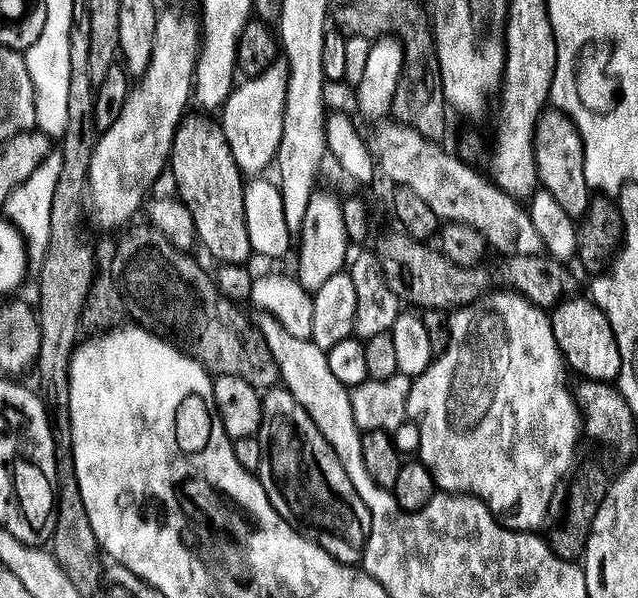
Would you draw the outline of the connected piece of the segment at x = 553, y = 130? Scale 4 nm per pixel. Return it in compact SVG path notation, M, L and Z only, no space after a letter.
M546 108L537 120L537 130L533 136L533 154L540 188L548 191L559 202L559 207L567 211L567 215L574 219L584 217L589 209L591 190L587 175L583 175L583 139L573 120L559 109Z

